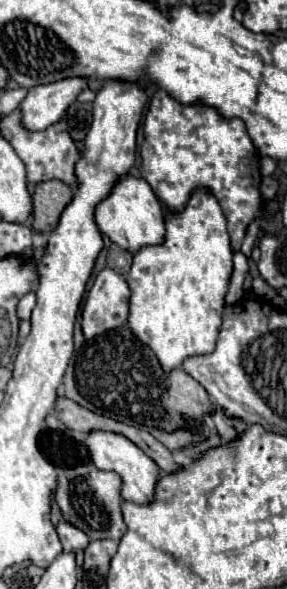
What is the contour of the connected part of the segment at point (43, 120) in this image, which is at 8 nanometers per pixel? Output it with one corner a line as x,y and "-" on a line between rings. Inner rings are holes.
62,79
58,83
32,87
20,103
22,127
28,131
44,131
58,123
84,87
86,79

